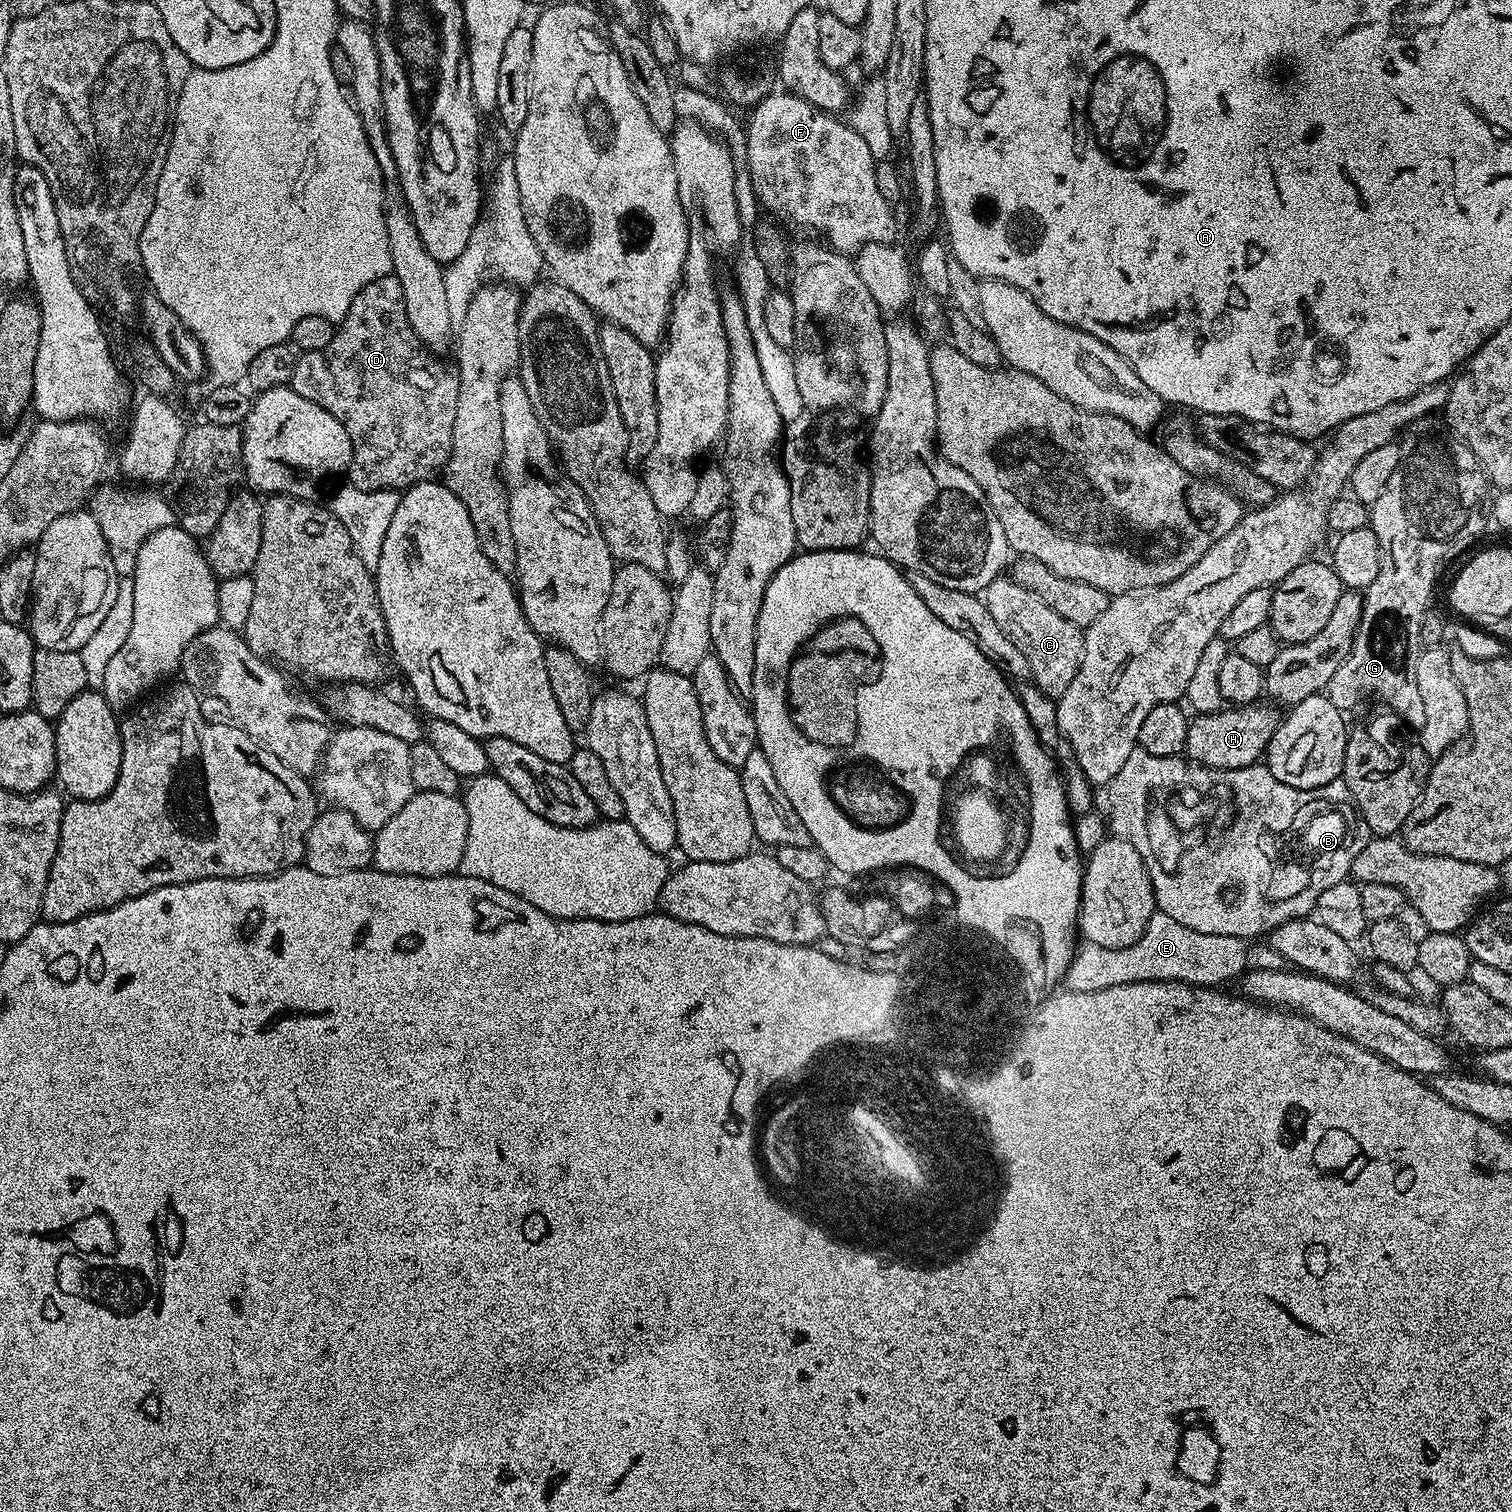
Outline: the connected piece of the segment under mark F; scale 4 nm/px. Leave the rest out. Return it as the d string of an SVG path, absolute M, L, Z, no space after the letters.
M787 90L769 92L762 98L762 102L751 109L749 116L752 117L746 120L746 169L761 209L769 208L780 216L786 215L788 211L796 212L802 223L820 228L824 224L823 192L828 184L828 204L836 215L837 226L840 227L836 232L835 243L841 249L859 250L863 244L890 244L897 239L896 220L892 217L893 205L882 198L875 185L877 161L872 159L869 147L847 122L833 113L815 108Z

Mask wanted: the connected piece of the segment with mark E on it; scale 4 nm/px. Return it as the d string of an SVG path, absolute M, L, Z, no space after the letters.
M1159 910L1153 912L1142 937L1126 947L1102 947L1081 941L1064 978L1069 991L1088 993L1134 981L1174 981L1196 987L1219 987L1247 971L1247 941L1236 935L1203 934L1182 926Z

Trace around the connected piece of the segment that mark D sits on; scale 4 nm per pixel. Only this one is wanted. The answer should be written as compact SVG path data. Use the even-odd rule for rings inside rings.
M391 274L366 282L350 310L339 321L330 346L322 350L300 352L295 357L290 387L302 398L322 406L350 434L352 463L346 473L347 483L363 492L390 488L403 490L435 477L450 458L454 438L454 414L458 411L459 376L451 367L435 360L433 353L414 334L410 318L406 318L406 302L402 298L402 282Z

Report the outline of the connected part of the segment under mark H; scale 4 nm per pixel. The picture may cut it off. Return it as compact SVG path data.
M1257 702L1255 704L1241 704L1239 706L1225 706L1219 712L1202 712L1193 715L1188 721L1184 752L1187 759L1205 768L1245 768L1251 764L1261 763L1262 757L1267 753L1268 743L1279 726L1281 713L1271 708L1271 703Z

